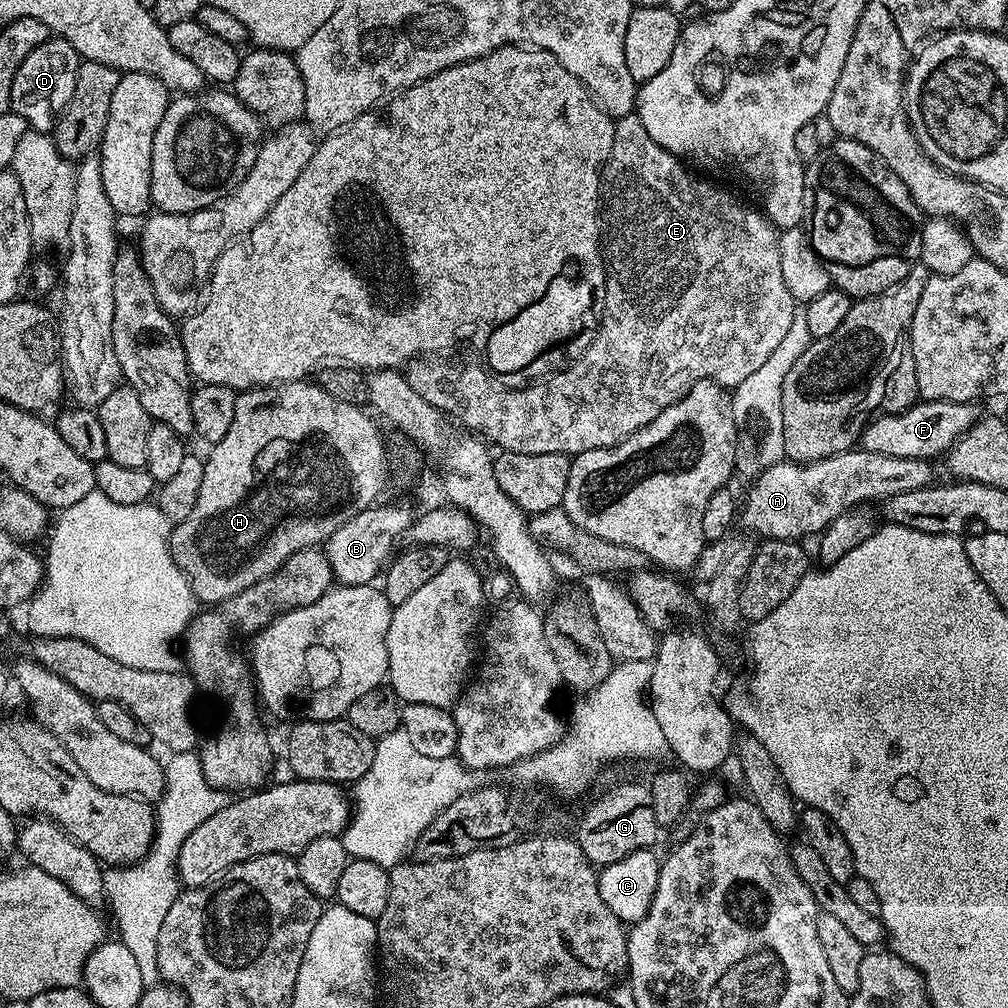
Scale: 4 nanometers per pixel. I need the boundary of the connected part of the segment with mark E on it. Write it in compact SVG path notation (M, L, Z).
M635 114L621 116L615 121L614 146L610 146L610 154L602 169L602 212L606 217L606 247L602 255L605 259L604 290L602 293L602 323L596 330L596 336L586 346L579 360L572 361L567 368L559 369L527 386L501 386L495 384L489 373L476 364L447 364L444 358L421 356L408 361L406 375L414 394L419 394L423 400L430 402L439 412L451 418L461 429L467 430L477 437L483 438L489 445L514 454L558 454L564 453L571 458L578 452L609 448L637 432L642 426L654 422L666 406L680 400L688 392L689 386L699 380L713 380L723 388L735 390L770 354L774 354L778 342L790 330L790 322L798 311L797 301L792 299L790 290L786 290L786 282L782 278L782 261L778 259L778 242L780 232L763 211L755 207L747 208L739 204L730 193L708 180L699 180L692 172L683 168L681 157L672 156L650 134L646 134L646 126Z

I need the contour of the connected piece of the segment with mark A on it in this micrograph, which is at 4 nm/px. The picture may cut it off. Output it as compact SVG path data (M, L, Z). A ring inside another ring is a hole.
M863 450L839 452L809 464L777 462L751 481L752 489L745 500L743 497L738 520L750 531L761 532L764 540L800 542L805 539L803 536L815 537L823 532L834 518L863 505L860 504L863 500L882 502L894 494L906 494L906 490L918 490L933 483L932 466L927 460L894 458Z

